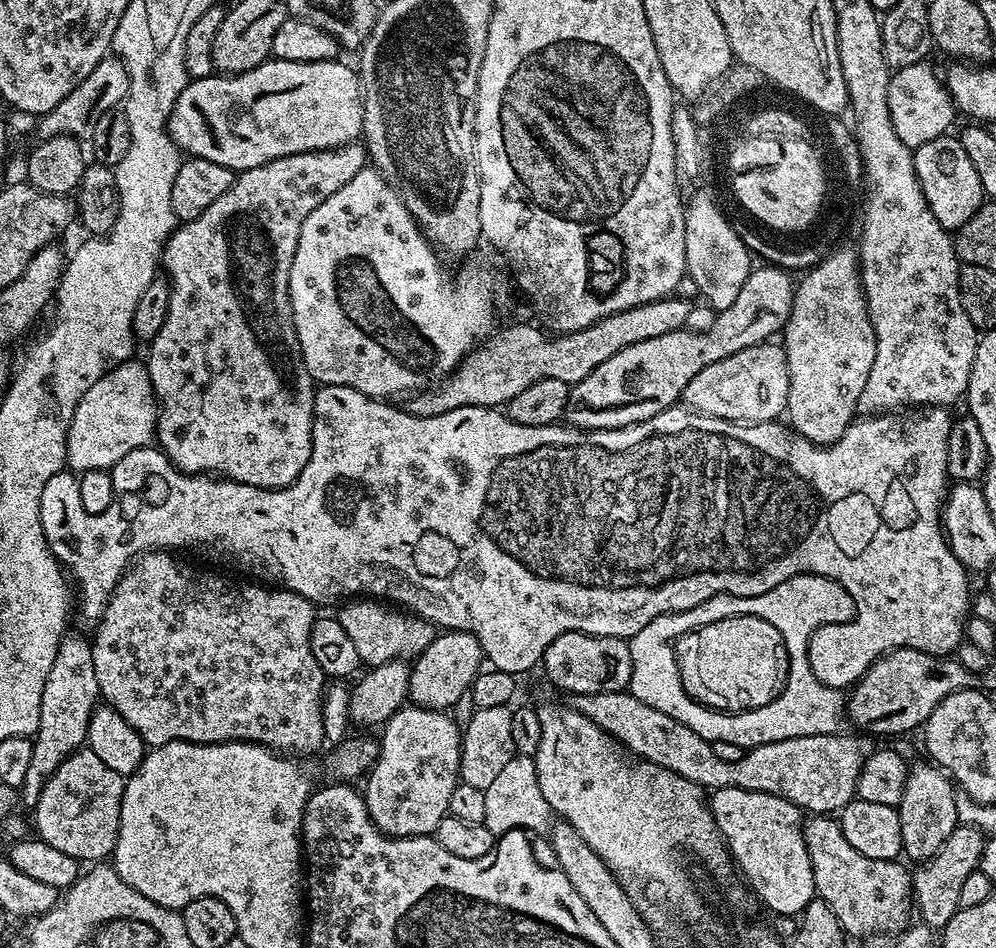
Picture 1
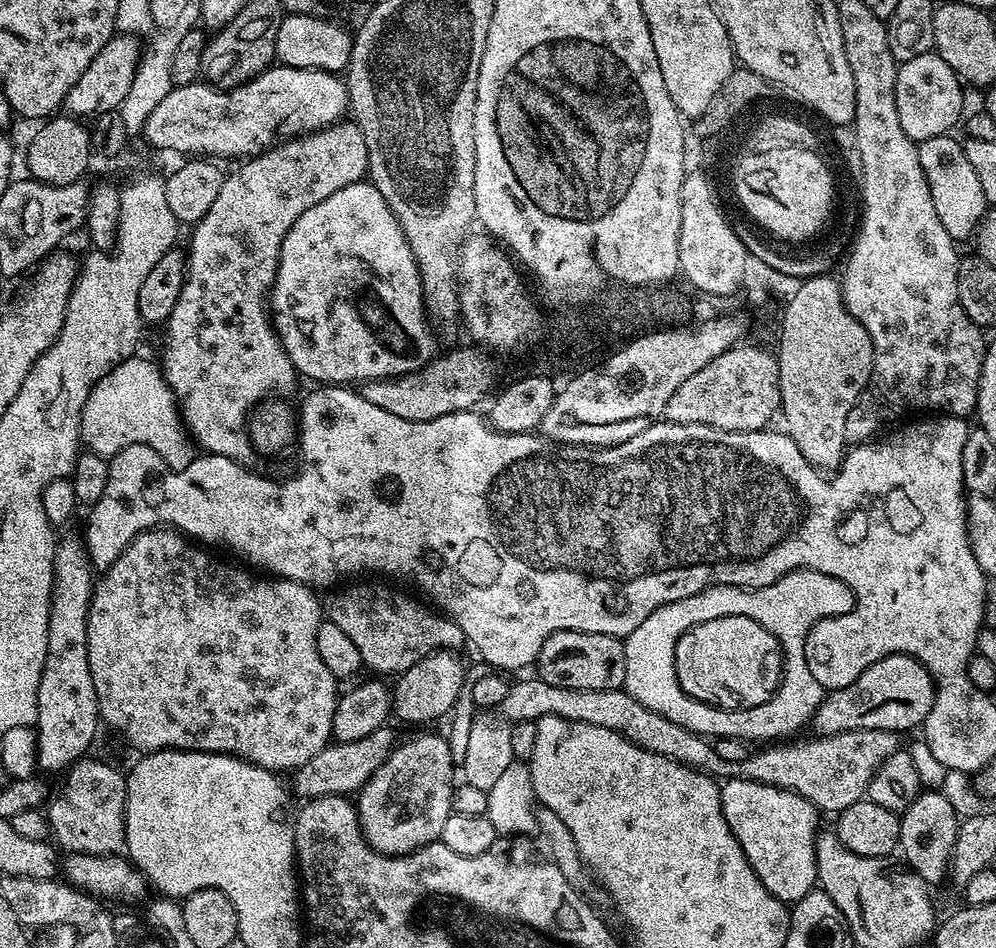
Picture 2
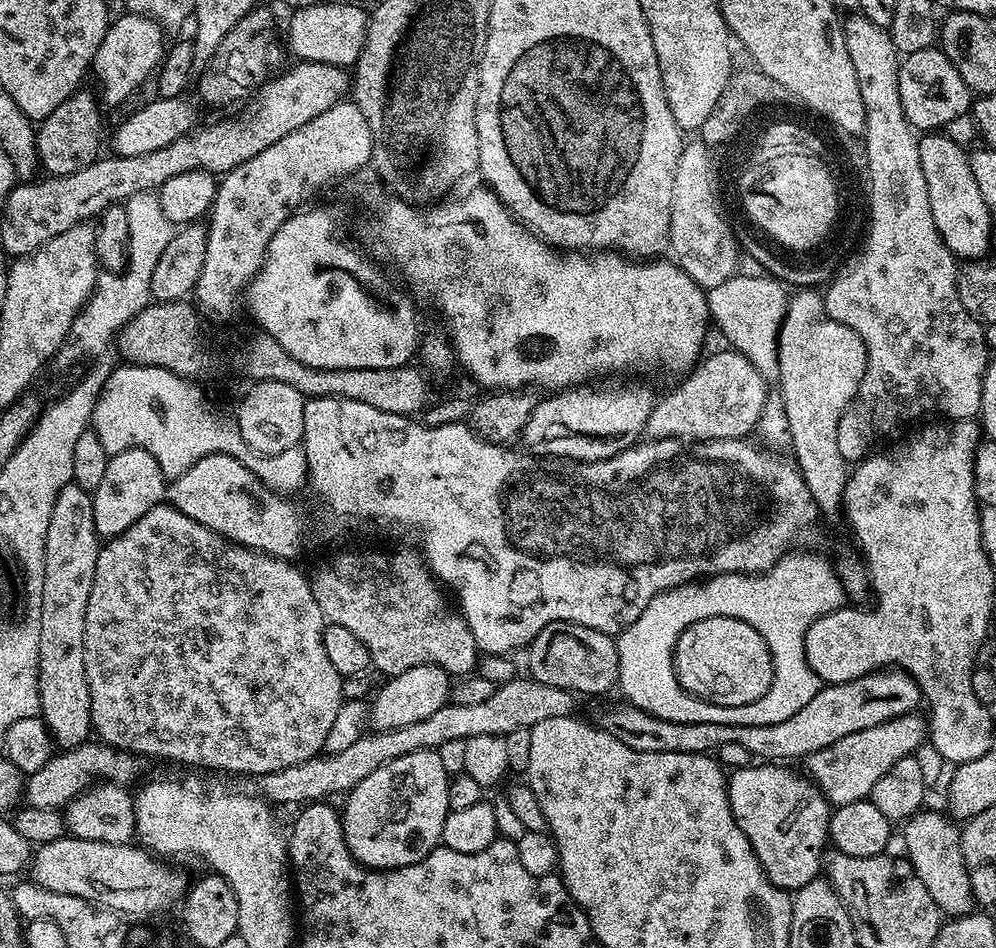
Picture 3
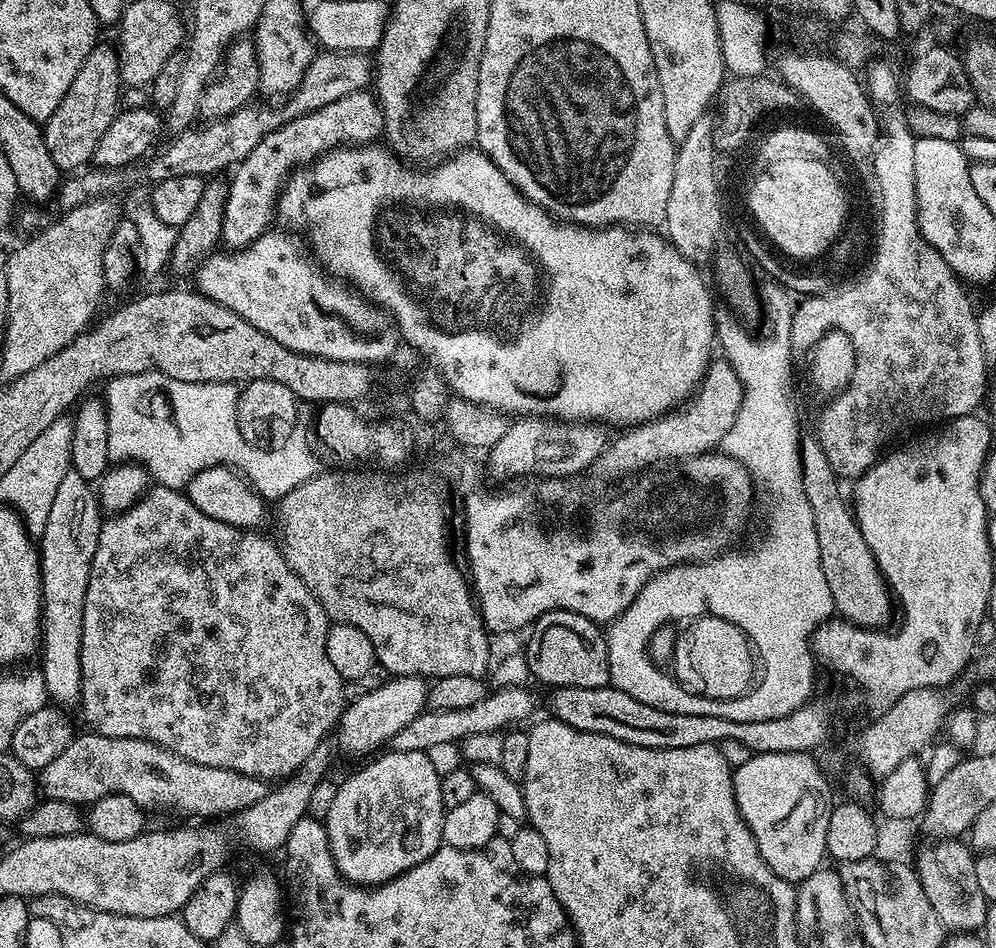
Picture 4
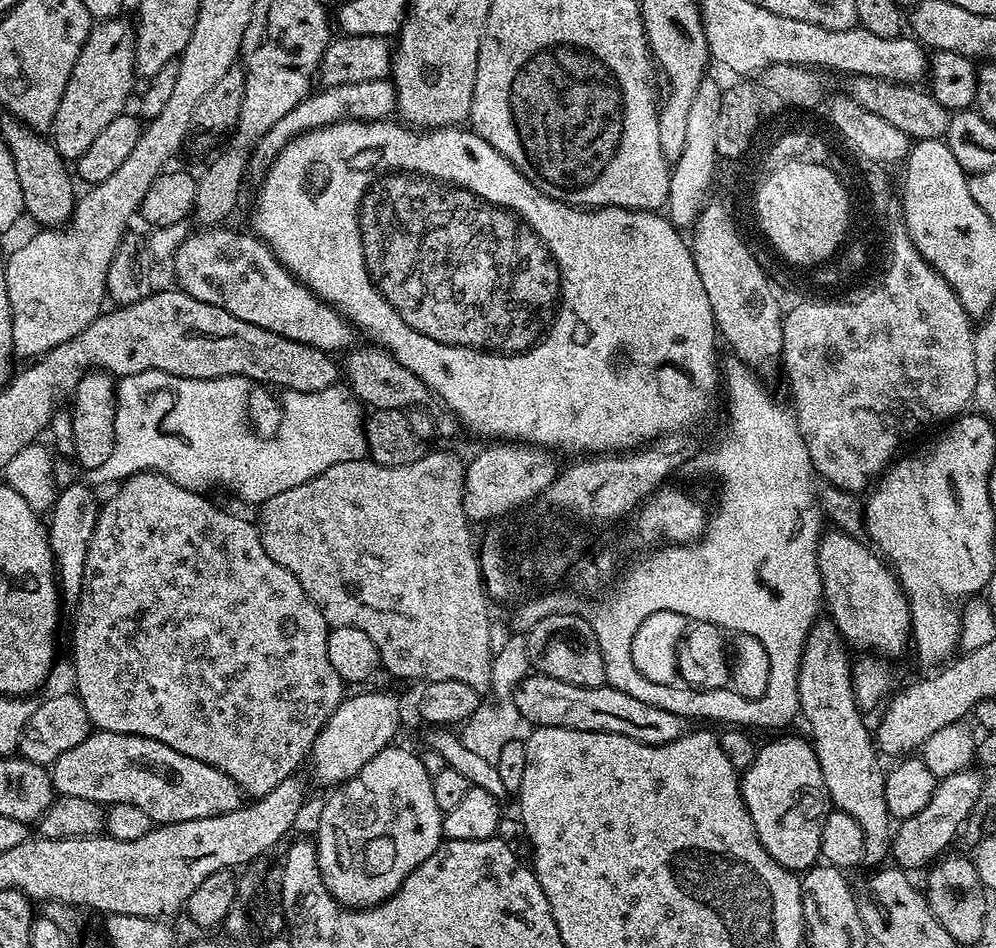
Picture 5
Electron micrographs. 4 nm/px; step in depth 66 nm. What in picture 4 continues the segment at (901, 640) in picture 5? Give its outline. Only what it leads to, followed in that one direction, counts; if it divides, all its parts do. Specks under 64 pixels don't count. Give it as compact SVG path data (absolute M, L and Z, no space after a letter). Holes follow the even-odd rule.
M805 439L801 443L800 465L806 502L812 511L814 530L817 531L821 566L830 586L835 611L857 628L883 629L892 612L894 616L894 597L880 573L870 546L866 546L866 538L862 538L862 530L849 501L847 504L840 493L841 481L830 466L830 458L826 458L822 446L815 439Z

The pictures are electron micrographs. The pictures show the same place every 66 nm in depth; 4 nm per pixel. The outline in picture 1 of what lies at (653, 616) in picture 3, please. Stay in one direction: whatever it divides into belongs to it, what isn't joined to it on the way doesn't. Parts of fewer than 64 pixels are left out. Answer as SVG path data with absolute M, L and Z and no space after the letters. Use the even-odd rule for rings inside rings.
M801 574L774 586L774 590L766 590L766 594L715 596L690 610L671 612L654 618L650 626L642 626L642 630L638 630L638 634L628 640L632 663L628 688L632 696L646 702L646 706L654 706L654 710L662 710L662 714L670 714L674 722L690 726L690 730L694 730L698 738L709 742L730 742L746 750L757 748L766 742L782 742L786 738L839 733L843 729L840 727L846 724L845 693L841 689L818 682L808 661L808 643L817 630L827 624L845 624L856 615L854 602L848 604L850 594L844 596L847 590L840 592L843 586L836 588L839 582L833 580L828 584L829 580L831 579L825 576ZM738 615L753 615L754 618L765 619L778 628L789 656L788 680L768 705L745 712L715 711L693 700L683 688L676 665L676 642L695 628Z

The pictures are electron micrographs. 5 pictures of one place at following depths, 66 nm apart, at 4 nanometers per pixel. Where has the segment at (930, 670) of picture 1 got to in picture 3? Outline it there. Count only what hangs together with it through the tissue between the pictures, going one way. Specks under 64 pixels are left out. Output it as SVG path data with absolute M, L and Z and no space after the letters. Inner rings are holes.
M895 666L865 676L854 678L850 682L824 684L794 714L794 718L785 718L783 722L774 722L770 726L730 726L722 722L666 722L646 710L627 702L612 704L594 717L597 728L609 732L614 738L626 742L634 750L643 752L703 752L715 753L716 749L726 746L726 742L739 742L760 762L803 761L810 754L823 748L829 748L838 738L846 734L858 734L858 730L870 730L882 722L890 722L907 712L916 712L922 704L922 693L916 685L916 679L910 673Z

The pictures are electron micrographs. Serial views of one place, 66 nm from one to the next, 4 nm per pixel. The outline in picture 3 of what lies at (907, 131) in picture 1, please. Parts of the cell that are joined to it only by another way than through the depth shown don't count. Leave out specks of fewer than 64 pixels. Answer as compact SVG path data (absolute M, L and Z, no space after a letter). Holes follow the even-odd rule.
M933 46L926 50L909 52L901 59L898 70L898 98L902 98L902 110L912 123L913 129L932 134L954 122L954 118L969 115L974 95L962 80L954 62L941 47Z

